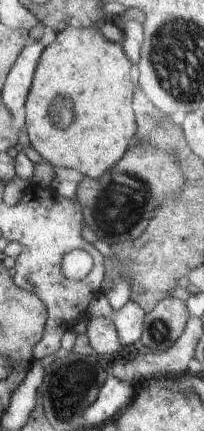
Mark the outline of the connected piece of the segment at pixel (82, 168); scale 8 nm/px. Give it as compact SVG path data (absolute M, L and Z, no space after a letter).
M77 22L69 24L64 30L56 35L56 39L51 44L45 46L45 49L40 55L36 70L33 74L31 87L27 94L25 102L25 127L28 132L32 148L40 154L45 162L50 163L53 167L62 166L64 168L74 168L80 174L89 176L93 179L99 179L107 170L112 169L115 164L124 156L136 134L136 122L134 122L134 110L132 110L132 98L134 98L134 88L132 88L132 80L130 80L130 60L126 60L122 52L122 46L116 42L108 42L100 32L98 26L81 26Z

